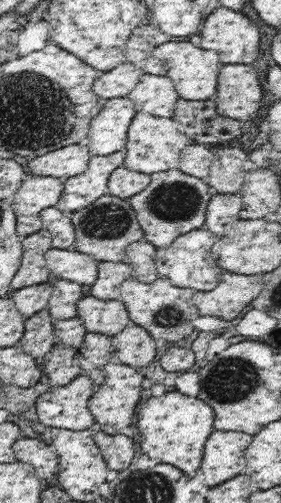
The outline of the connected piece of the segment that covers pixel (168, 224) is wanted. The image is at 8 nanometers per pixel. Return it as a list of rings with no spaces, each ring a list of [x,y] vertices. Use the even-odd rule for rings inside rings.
[[[179,169],[153,173],[150,178],[151,183],[148,187],[138,195],[129,197],[128,200],[144,230],[144,241],[150,242],[161,251],[170,247],[178,236],[203,228],[206,207],[212,197],[212,190],[202,179],[186,175]]]

